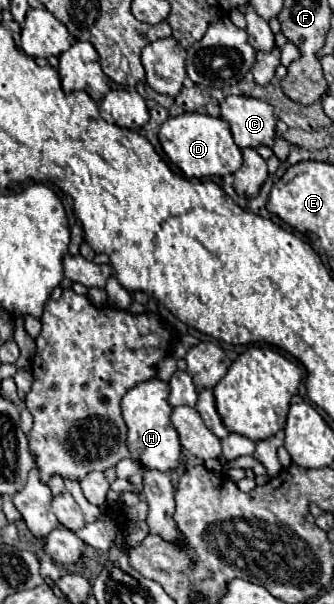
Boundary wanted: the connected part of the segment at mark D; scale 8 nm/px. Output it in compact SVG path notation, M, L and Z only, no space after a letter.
M183 113L179 117L169 117L159 129L159 141L165 155L187 175L187 177L223 177L235 173L243 159L241 149L235 145L227 121L203 113Z

